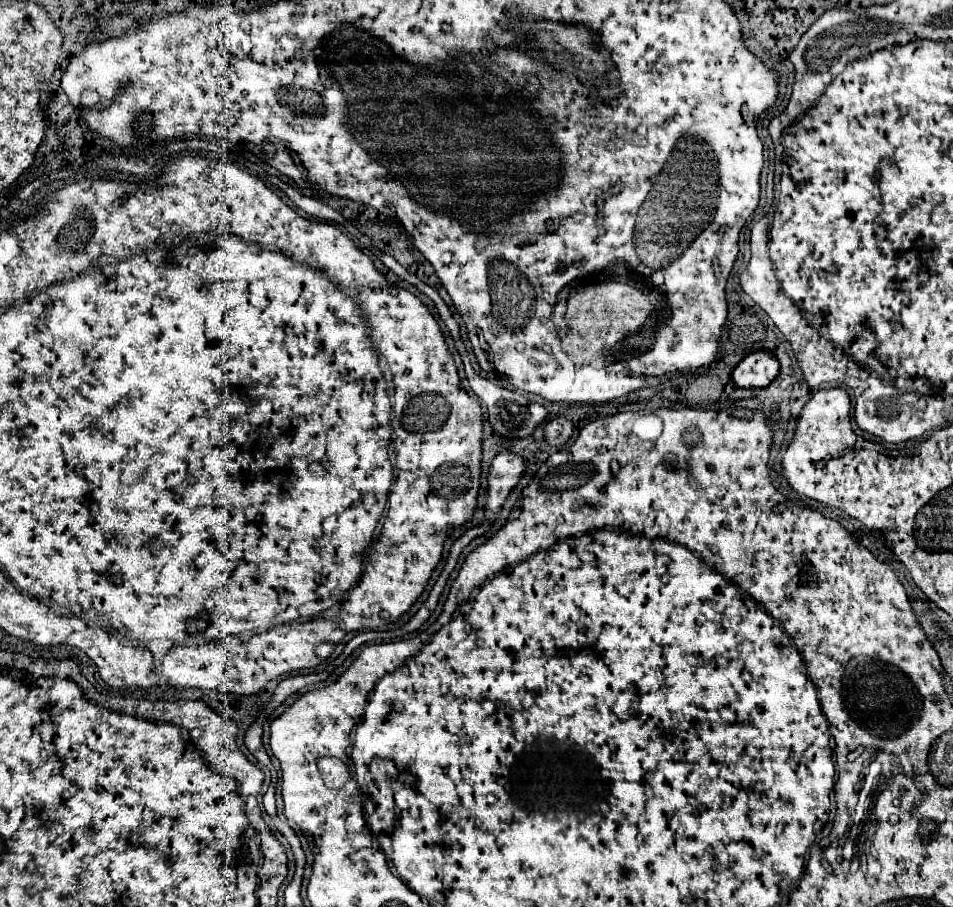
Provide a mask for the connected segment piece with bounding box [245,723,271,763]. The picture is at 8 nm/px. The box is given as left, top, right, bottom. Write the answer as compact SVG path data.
M253 723L253 725L247 729L247 733L245 733L245 745L247 745L247 749L253 753L255 759L259 759L261 763L271 763L265 747L263 747L261 735L263 735L263 725L261 725L261 723Z

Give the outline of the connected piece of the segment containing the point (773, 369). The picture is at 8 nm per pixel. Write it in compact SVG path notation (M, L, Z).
M771 351L747 355L731 373L735 387L767 387L779 373L779 361Z

